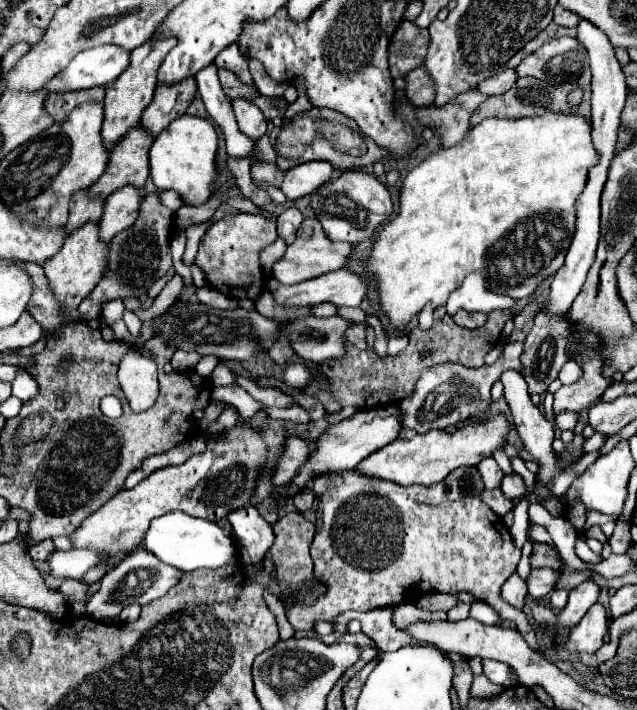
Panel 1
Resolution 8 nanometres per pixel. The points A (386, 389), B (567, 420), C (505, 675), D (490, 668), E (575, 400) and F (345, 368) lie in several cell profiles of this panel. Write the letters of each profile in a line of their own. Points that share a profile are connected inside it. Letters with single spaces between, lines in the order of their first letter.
A F
B
C D
E

